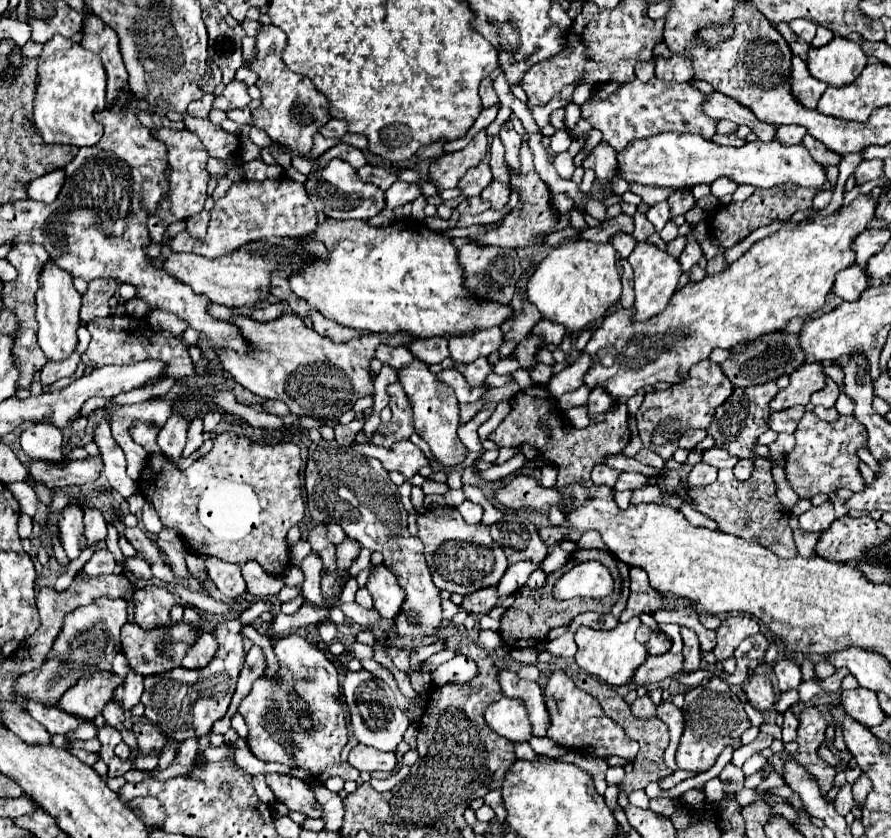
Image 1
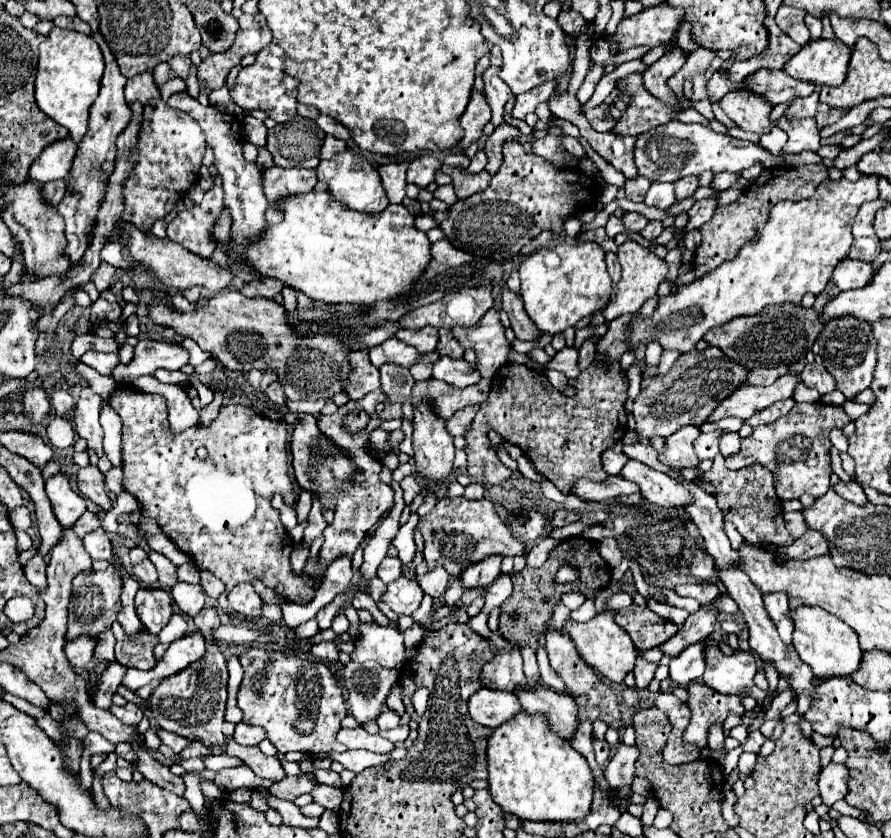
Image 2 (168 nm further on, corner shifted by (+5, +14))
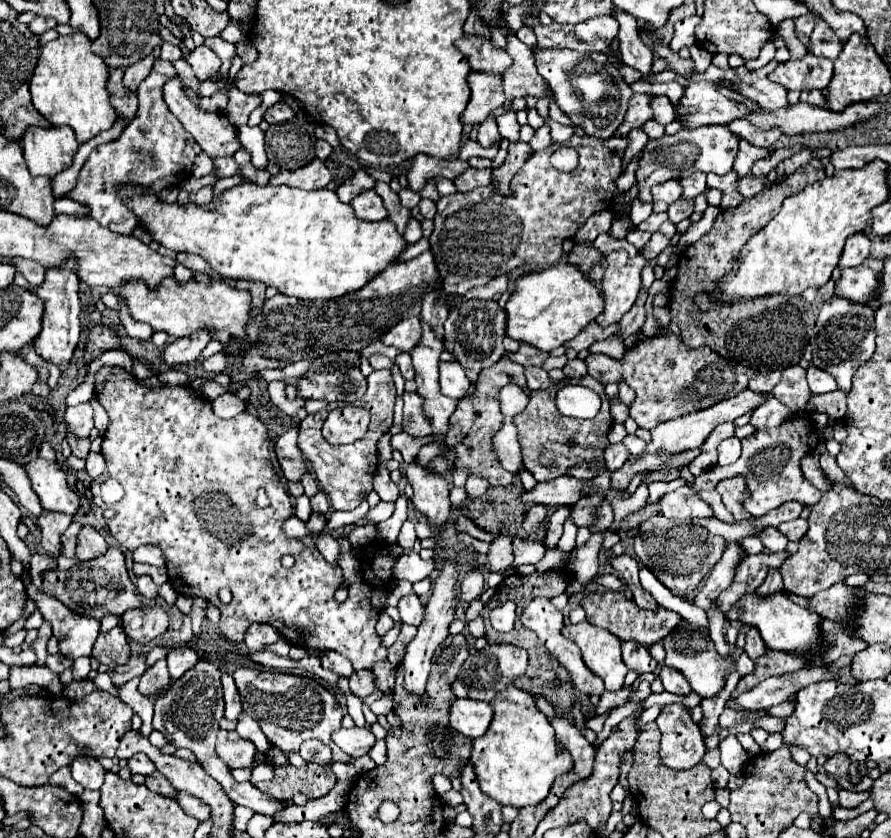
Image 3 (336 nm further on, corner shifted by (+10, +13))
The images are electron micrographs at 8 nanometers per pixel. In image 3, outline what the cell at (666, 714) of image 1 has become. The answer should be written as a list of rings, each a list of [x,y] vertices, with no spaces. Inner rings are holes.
[[[668,704],[662,708],[656,724],[662,732],[660,758],[672,770],[688,770],[696,766],[704,752],[706,744],[700,734],[698,724],[690,718],[686,706]]]

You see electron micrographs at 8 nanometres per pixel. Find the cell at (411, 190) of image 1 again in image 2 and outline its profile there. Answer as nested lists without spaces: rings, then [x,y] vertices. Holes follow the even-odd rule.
[[[435,155],[415,157],[407,169],[407,183],[415,183],[417,187],[427,187],[431,181],[435,181],[435,175],[441,169],[441,165],[443,161]]]

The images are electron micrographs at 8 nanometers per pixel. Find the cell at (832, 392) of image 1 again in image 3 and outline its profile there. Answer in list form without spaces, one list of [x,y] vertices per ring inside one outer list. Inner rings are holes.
[[[814,366],[808,368],[808,384],[810,384],[812,394],[826,394],[826,392],[832,392],[838,388],[830,374],[826,374],[824,370],[818,370]]]

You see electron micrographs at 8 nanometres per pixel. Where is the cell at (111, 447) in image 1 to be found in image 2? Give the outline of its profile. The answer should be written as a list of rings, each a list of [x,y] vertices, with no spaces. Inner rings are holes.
[[[83,387],[79,393],[79,399],[75,403],[73,411],[73,421],[75,421],[75,431],[79,437],[83,437],[89,445],[89,449],[95,449],[97,455],[105,455],[101,441],[103,441],[103,429],[99,425],[99,411],[103,407],[103,399],[93,393],[91,387]]]

